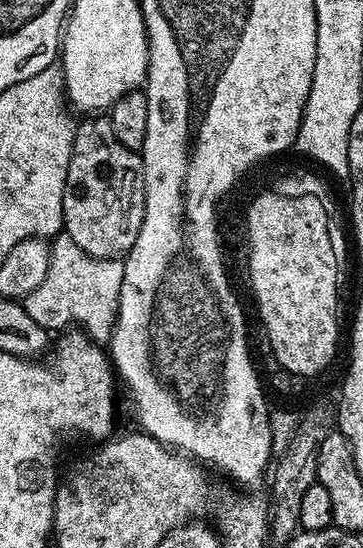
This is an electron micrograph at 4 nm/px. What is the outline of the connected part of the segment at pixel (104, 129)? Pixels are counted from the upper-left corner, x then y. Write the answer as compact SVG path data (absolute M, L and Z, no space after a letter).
M92 116L74 131L74 151L70 154L68 180L64 184L62 224L74 243L93 258L118 260L129 254L140 224L144 224L146 193L144 168L139 151L124 148L112 132L109 117Z

